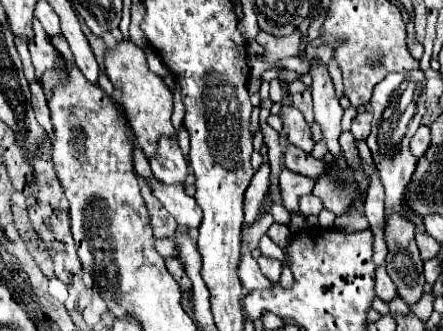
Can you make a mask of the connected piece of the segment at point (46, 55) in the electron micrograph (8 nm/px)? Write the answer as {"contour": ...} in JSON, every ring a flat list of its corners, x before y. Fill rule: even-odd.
{"contour":[[35,17,32,21,32,29,33,39,31,39,31,45,29,45,29,53,31,53,33,65,35,65,37,79,41,79,41,73,45,69,51,69,53,63,55,63,55,49,51,45,47,33,43,31,40,21]]}

